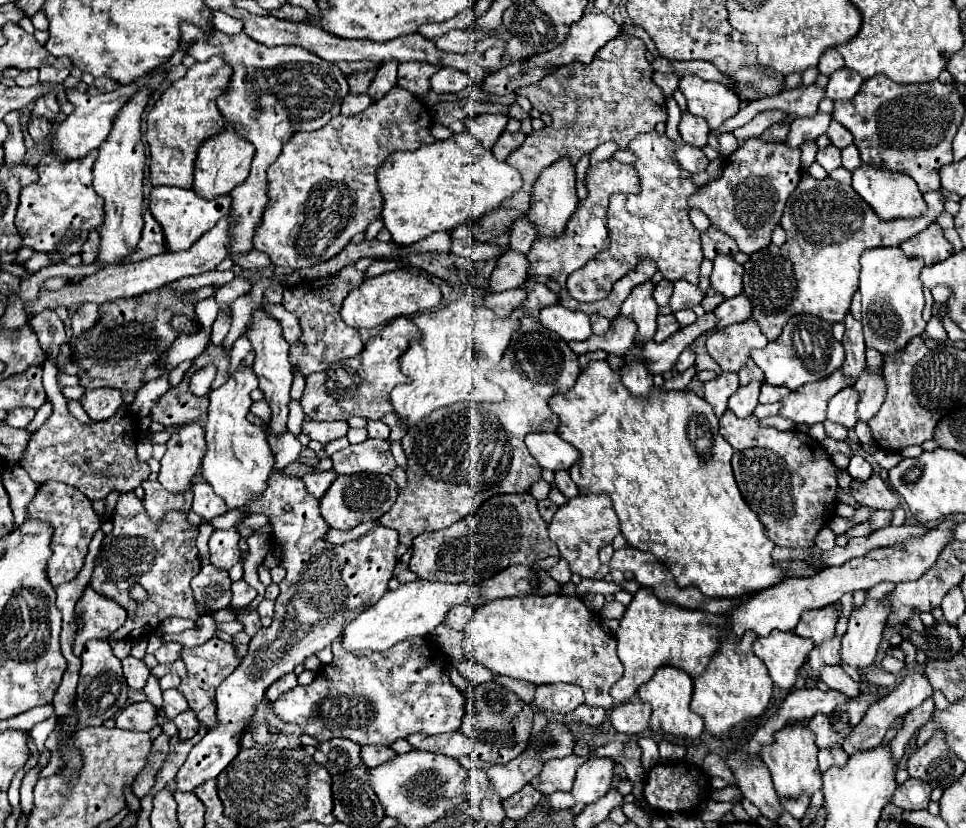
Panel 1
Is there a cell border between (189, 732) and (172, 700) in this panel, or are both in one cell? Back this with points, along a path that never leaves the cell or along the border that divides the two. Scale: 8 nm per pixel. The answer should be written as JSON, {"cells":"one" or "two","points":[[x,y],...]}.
{"cells":"two","points":[[173,721],[177,716],[179,716],[179,714],[182,714],[183,712],[185,712],[185,710],[188,709]]}

